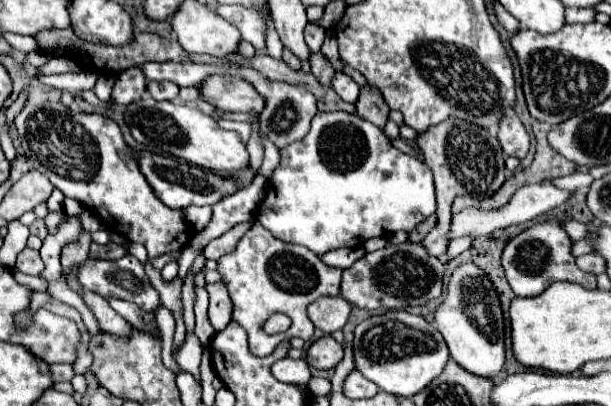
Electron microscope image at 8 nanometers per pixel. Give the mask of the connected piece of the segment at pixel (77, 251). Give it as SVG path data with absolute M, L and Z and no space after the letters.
M80 233L80 241L72 241L72 245L66 245L62 249L62 267L64 267L64 277L66 277L66 271L70 267L76 267L80 265L84 259L88 259L88 249L90 249L90 243L92 243L92 237L90 233Z

